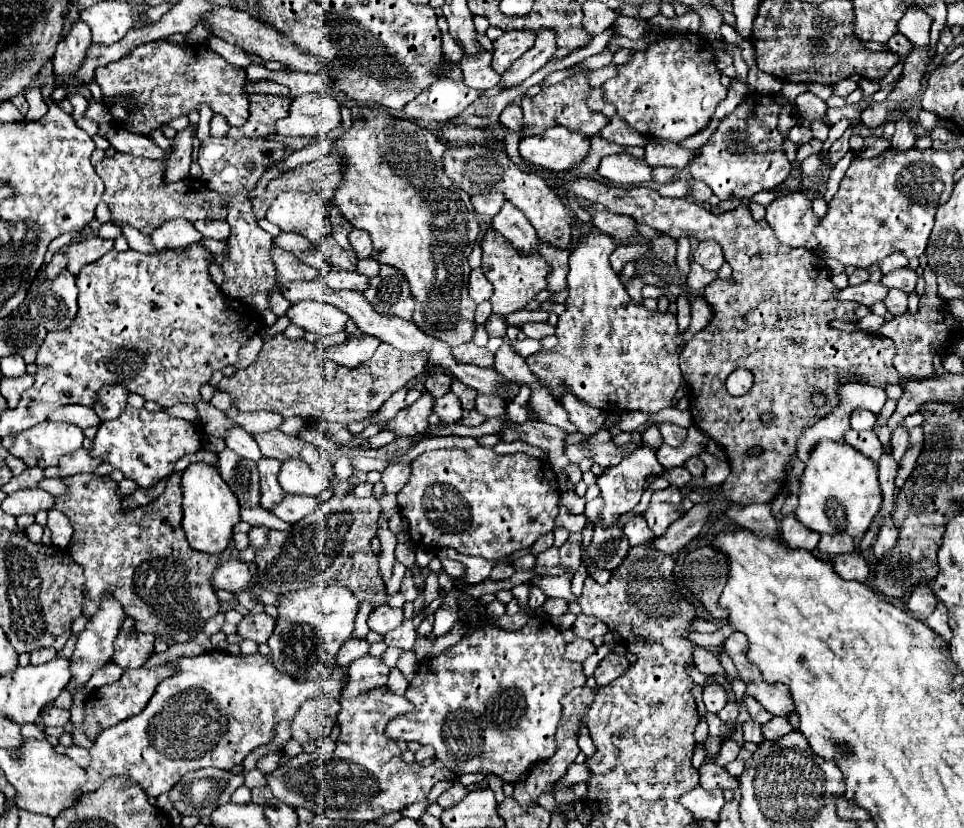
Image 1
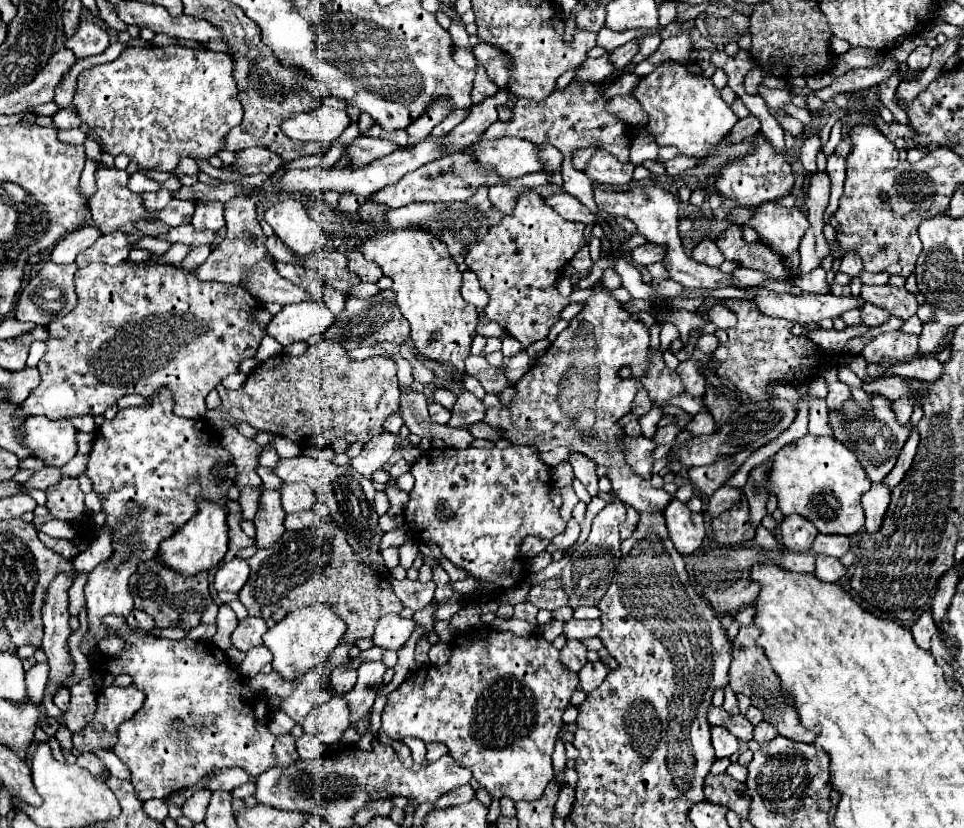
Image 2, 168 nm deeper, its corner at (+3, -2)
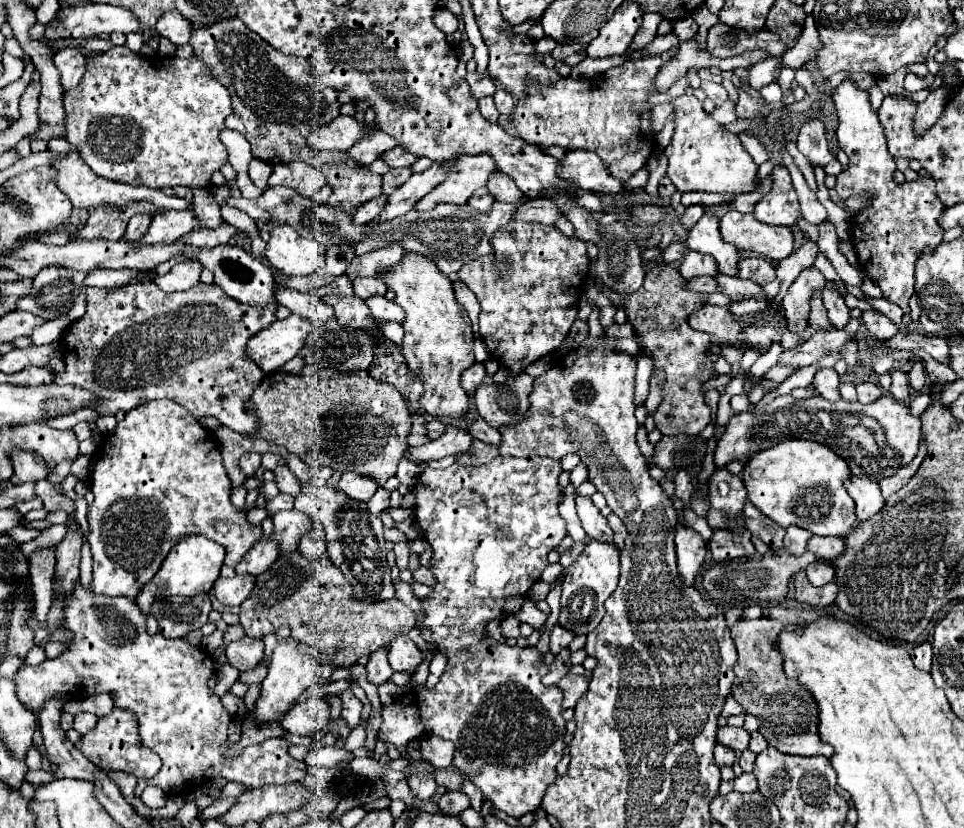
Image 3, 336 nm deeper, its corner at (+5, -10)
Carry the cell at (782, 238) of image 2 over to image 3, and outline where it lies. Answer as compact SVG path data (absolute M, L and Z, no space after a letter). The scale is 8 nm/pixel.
M728 211L720 219L720 233L722 233L722 239L726 243L732 243L734 247L738 247L742 251L754 251L760 257L774 259L774 261L786 259L792 253L792 249L794 249L794 233L788 227L770 227L766 223L756 221L756 217L752 213Z

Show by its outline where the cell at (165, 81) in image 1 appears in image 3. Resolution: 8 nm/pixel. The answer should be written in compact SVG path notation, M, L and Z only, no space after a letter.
M126 45L112 47L104 53L94 53L86 57L86 73L74 91L64 95L66 111L66 139L90 165L90 169L110 181L128 185L146 185L154 189L186 185L194 187L194 213L202 227L218 227L222 223L220 207L212 197L210 177L226 161L228 153L220 141L220 131L224 129L224 119L230 115L230 95L222 87L202 61L196 57L178 59L154 55L144 59L132 53Z

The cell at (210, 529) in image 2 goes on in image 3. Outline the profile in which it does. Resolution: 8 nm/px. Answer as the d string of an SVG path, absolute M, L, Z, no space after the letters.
M200 535L184 537L182 541L178 541L178 545L170 551L170 555L162 563L162 567L158 569L154 579L150 583L146 583L146 587L142 587L140 595L136 597L136 603L140 605L142 613L148 615L152 603L158 599L166 599L172 595L194 597L200 593L208 593L220 575L220 567L224 563L224 553L226 551L222 545L218 545L206 537L200 537Z

